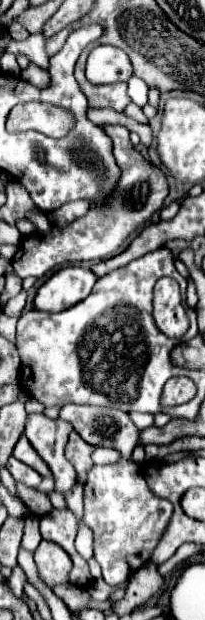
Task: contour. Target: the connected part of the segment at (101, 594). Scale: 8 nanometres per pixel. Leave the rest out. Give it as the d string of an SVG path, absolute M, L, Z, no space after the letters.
M103 578L97 579L94 581L94 584L90 586L90 598L92 600L107 600L114 591L119 589L126 589L128 587L129 580L120 584L120 586L112 587L104 582Z

